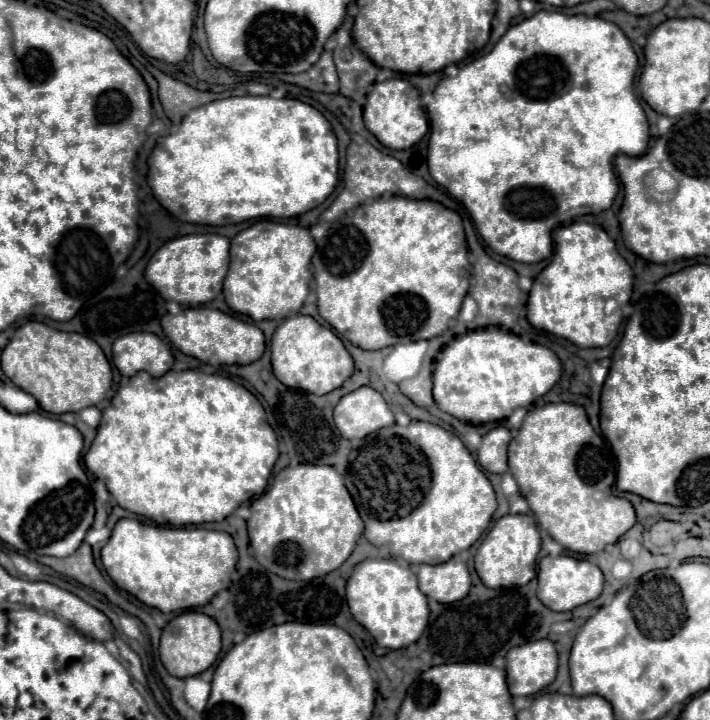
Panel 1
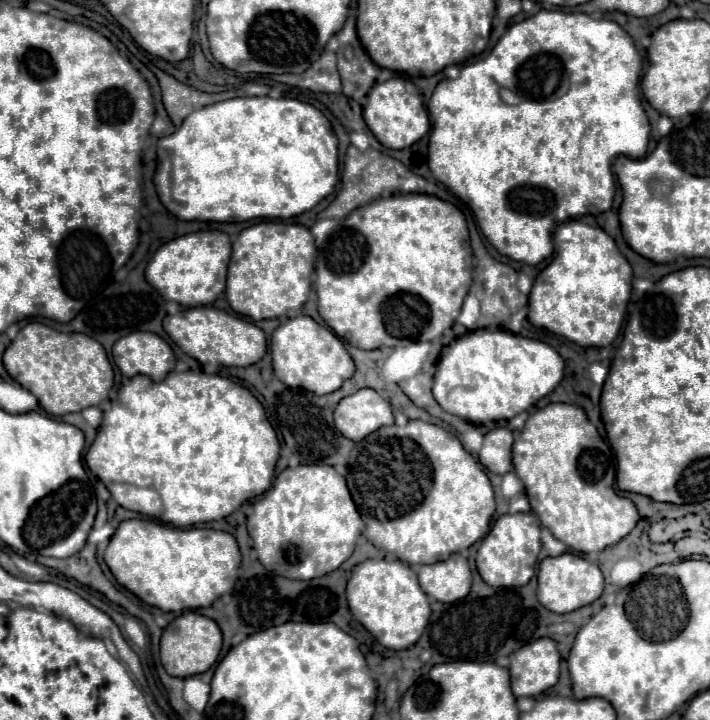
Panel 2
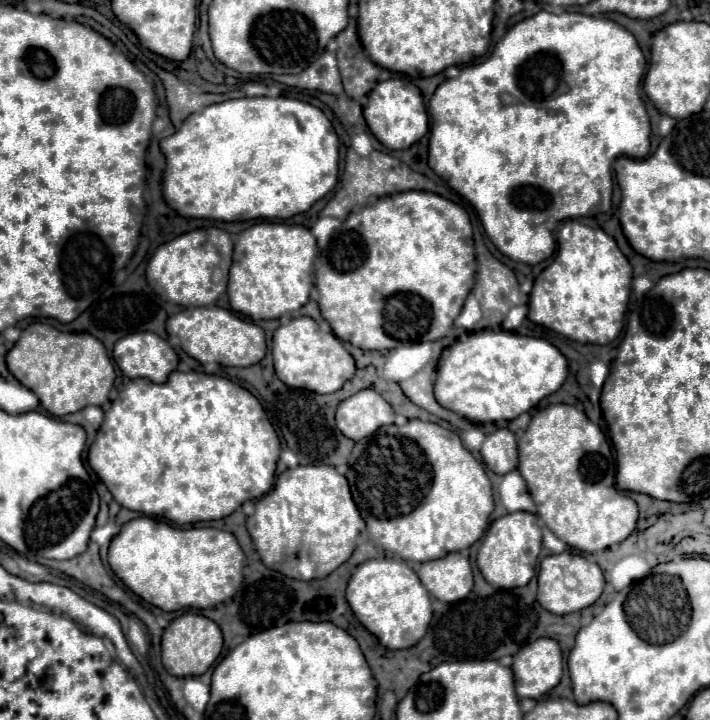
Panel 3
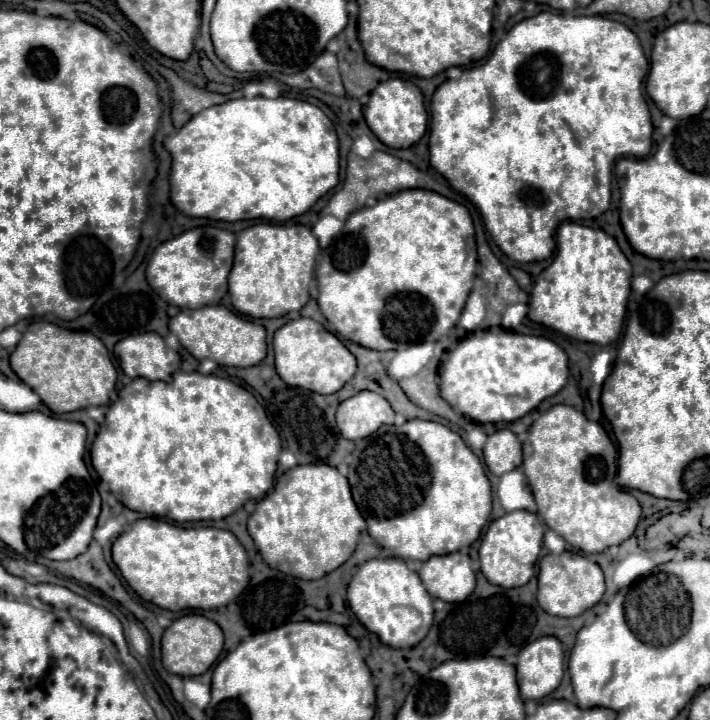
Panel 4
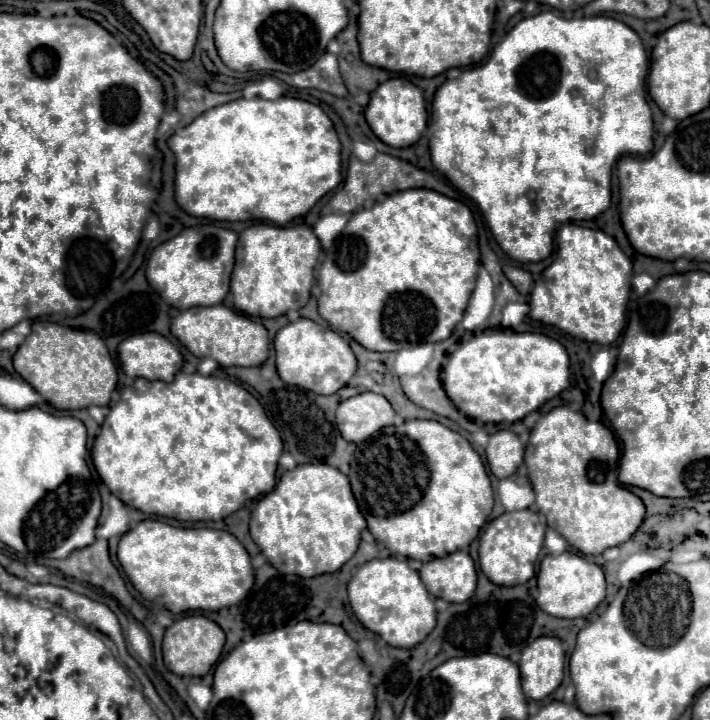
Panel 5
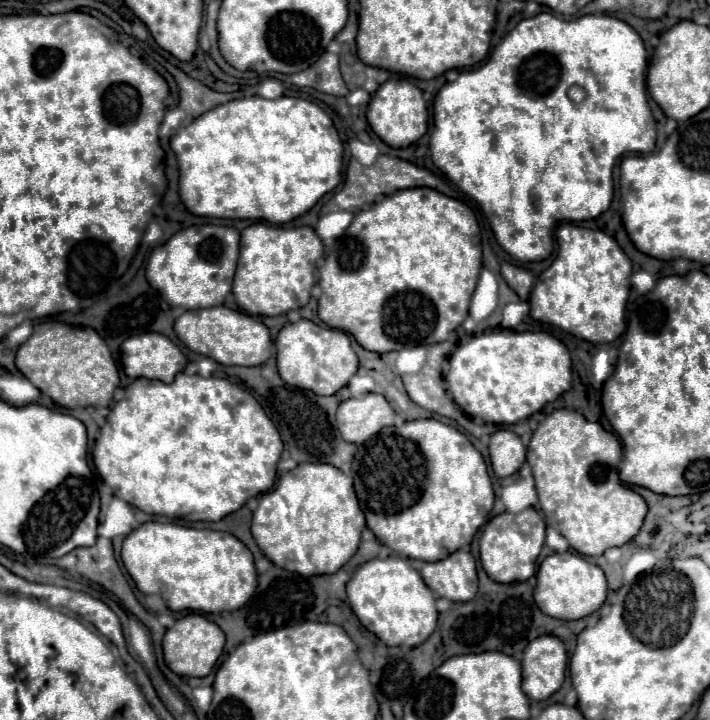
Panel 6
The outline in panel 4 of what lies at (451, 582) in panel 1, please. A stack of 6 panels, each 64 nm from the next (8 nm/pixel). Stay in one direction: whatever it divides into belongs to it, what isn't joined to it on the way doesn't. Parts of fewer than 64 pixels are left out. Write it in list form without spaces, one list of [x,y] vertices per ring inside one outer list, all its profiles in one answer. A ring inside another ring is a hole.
[[[462,552],[432,556],[422,564],[418,576],[428,588],[430,596],[444,602],[464,602],[472,594],[476,584],[470,556]]]

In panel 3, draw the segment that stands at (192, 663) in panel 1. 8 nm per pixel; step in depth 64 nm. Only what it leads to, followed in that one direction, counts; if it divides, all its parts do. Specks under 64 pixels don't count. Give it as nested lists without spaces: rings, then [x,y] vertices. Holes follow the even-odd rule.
[[[182,614],[170,622],[162,636],[162,664],[172,676],[200,676],[222,652],[222,632],[202,614]]]

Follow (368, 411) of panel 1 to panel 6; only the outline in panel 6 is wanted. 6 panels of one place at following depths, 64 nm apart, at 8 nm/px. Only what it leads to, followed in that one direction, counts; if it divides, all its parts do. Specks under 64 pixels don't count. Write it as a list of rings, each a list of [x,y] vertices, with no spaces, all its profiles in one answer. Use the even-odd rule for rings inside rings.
[[[366,394],[364,398],[350,398],[350,400],[340,402],[338,412],[336,412],[336,422],[338,422],[340,434],[346,442],[362,444],[370,436],[378,434],[382,428],[394,426],[394,410],[390,408],[390,404],[386,402],[386,398],[382,394]]]

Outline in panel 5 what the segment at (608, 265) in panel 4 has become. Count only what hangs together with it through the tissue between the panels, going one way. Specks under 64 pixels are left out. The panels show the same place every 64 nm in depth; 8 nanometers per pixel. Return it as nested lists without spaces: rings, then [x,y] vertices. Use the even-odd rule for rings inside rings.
[[[574,222],[560,226],[556,244],[556,260],[542,272],[530,294],[530,318],[556,326],[586,342],[612,344],[624,328],[624,312],[632,280],[630,258],[606,232],[584,228]]]

